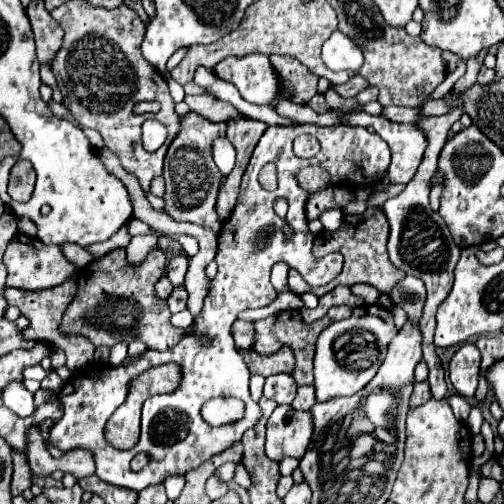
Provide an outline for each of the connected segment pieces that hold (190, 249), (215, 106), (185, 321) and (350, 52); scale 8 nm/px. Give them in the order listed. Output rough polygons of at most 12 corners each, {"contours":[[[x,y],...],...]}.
{"contours":[[[166,235],[178,241],[188,257],[198,253],[198,241],[190,235]],[[212,95],[185,96],[191,111],[208,121],[238,115],[230,103]],[[188,309],[172,315],[172,325],[188,329],[194,321]],[[340,31],[322,47],[332,71],[362,67],[360,47]]]}

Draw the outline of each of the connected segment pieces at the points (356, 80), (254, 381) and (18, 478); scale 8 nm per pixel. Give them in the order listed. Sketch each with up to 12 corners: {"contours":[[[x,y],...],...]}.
{"contours":[[[360,74],[334,86],[343,98],[354,98],[368,86]],[[250,378],[251,397],[258,402],[263,395],[265,378]],[[14,451],[12,495],[30,487],[26,455]]]}

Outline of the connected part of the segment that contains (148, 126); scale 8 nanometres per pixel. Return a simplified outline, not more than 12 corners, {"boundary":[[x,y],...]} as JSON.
{"boundary":[[148,119],[142,125],[143,147],[160,149],[168,133],[163,124]]}

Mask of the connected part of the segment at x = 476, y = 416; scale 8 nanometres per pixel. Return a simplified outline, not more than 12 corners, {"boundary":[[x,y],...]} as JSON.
{"boundary":[[478,407],[470,411],[466,421],[472,435],[480,433],[482,413]]}

